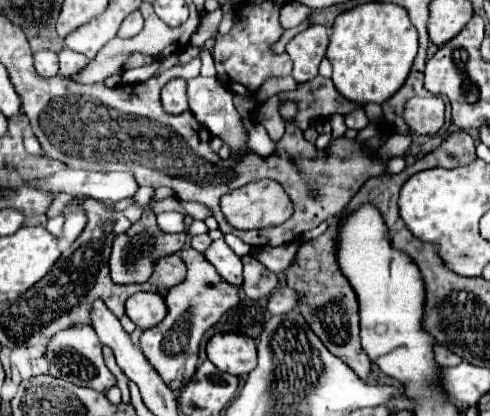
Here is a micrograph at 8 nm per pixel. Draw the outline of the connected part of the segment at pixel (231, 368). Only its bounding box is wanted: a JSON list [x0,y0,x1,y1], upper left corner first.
[207,333,257,375]

